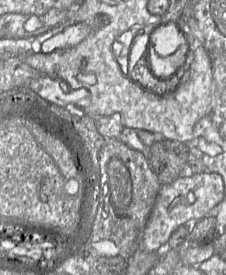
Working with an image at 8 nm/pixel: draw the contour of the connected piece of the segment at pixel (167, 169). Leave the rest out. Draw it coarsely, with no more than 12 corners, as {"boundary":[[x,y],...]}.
{"boundary":[[161,139],[147,160],[160,184],[182,176],[186,143]]}

